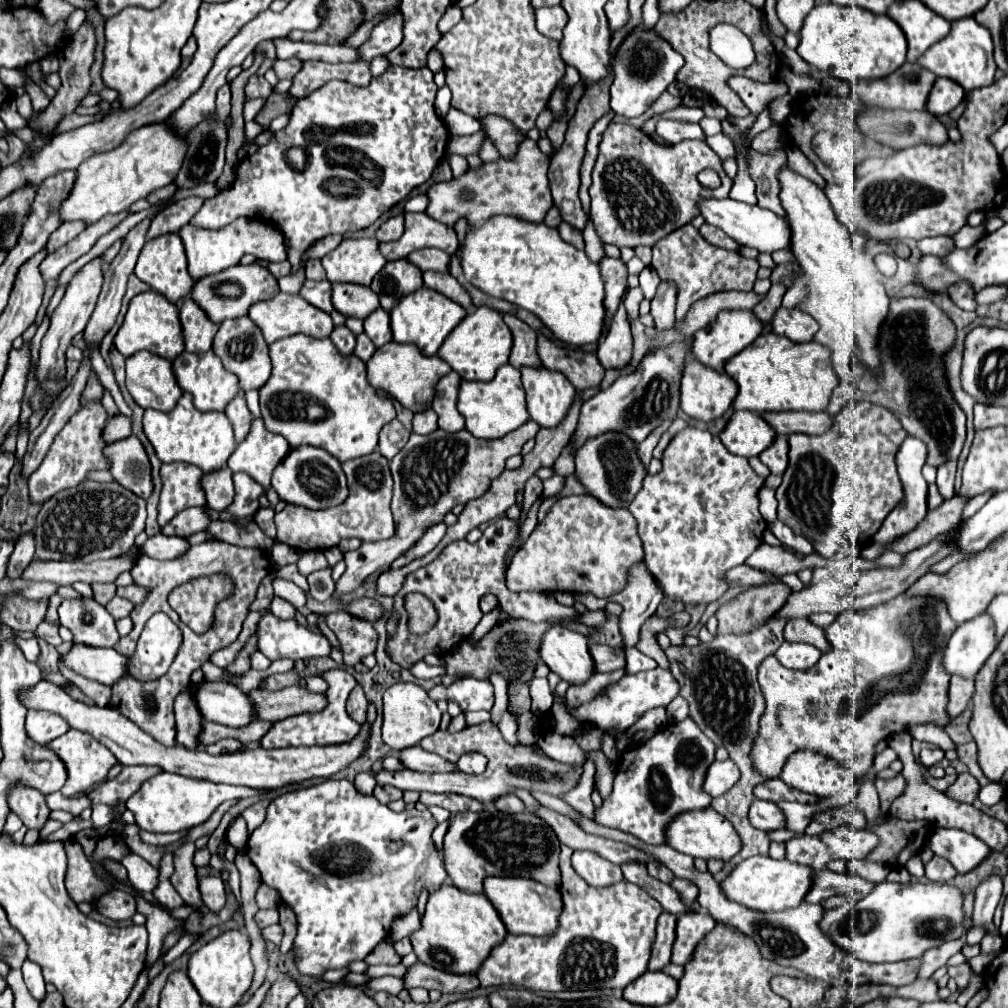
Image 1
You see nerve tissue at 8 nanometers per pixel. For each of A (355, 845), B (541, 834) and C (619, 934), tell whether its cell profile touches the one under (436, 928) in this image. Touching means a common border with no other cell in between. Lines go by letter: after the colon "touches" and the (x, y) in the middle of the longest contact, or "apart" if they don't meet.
A: touches (439, 886)
B: touches (464, 889)
C: touches (489, 952)

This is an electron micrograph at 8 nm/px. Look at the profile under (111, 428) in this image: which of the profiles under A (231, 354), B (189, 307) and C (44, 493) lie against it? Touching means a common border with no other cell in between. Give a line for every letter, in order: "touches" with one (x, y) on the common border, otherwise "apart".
A: apart
B: apart
C: touches (102, 431)

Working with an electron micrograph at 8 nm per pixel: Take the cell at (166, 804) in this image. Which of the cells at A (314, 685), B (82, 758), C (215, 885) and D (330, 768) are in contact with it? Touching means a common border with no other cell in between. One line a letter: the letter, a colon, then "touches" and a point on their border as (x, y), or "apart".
A: apart
B: apart
C: apart
D: touches (214, 781)

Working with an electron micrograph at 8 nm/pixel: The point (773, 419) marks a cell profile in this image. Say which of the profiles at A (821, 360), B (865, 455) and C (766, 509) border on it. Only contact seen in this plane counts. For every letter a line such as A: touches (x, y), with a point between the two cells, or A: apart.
A: touches (792, 410)
B: touches (812, 433)
C: apart

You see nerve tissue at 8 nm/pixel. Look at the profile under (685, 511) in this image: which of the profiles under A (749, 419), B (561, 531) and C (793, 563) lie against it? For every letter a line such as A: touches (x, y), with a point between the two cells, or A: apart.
A: touches (729, 450)
B: touches (637, 531)
C: touches (753, 552)

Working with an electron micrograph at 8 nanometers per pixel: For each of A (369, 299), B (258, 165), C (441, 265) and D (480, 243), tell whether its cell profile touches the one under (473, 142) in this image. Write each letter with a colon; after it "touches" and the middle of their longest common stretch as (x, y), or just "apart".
A: apart
B: touches (446, 145)
C: apart
D: apart

